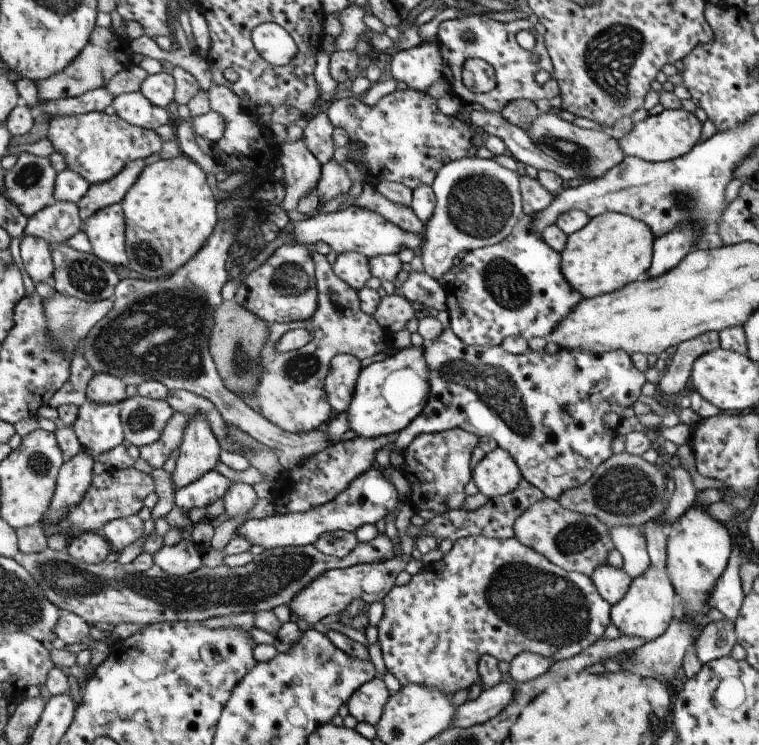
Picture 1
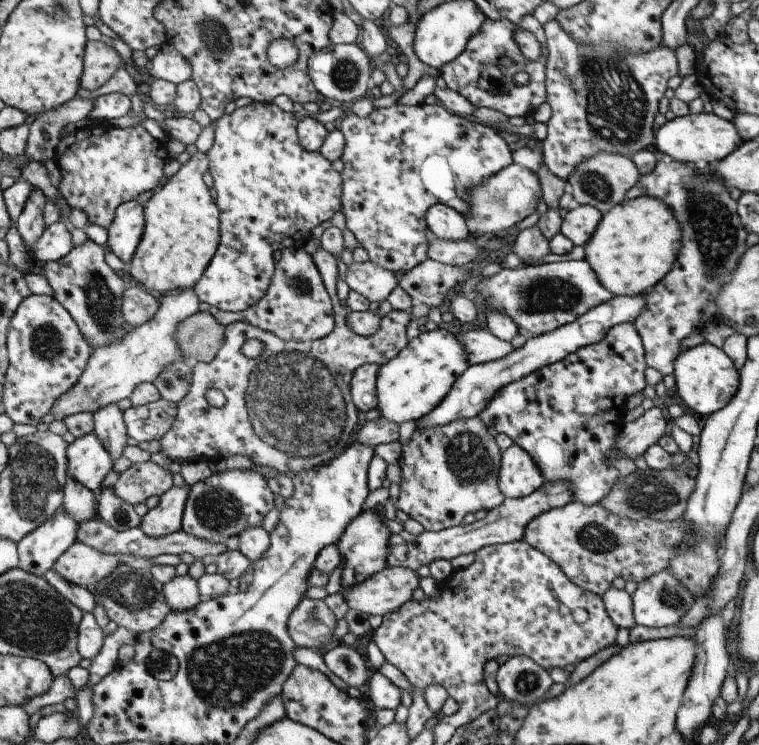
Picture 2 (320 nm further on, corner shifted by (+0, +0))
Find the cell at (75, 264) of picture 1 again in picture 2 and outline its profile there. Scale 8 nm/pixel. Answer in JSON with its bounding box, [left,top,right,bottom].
[44,240,128,350]

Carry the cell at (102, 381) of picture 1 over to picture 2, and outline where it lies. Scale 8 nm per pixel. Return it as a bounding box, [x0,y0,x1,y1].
[94,405,129,460]

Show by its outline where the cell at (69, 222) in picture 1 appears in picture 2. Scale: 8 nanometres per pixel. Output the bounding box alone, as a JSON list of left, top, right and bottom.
[32,222,73,265]

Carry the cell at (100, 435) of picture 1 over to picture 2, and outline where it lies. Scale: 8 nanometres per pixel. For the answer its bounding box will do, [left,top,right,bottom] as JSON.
[69,434,113,493]

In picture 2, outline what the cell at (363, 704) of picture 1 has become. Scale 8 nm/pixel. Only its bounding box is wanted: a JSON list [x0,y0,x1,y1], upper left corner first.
[364,670,402,710]

